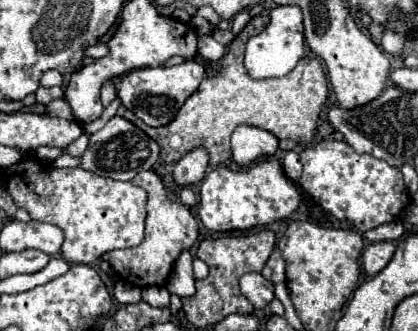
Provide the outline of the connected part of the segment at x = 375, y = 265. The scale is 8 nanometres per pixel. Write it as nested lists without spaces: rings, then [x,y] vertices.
[[[380,241],[380,243],[370,243],[366,251],[362,253],[362,267],[368,275],[380,273],[388,261],[392,259],[396,249],[396,243],[393,241]]]

